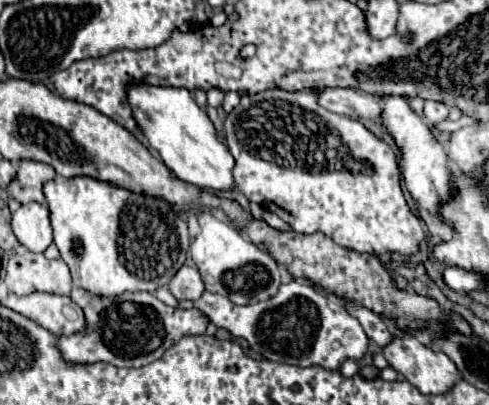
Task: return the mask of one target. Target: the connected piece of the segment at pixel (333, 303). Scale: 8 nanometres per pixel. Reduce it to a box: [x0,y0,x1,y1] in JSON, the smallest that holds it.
[195,280,369,370]

